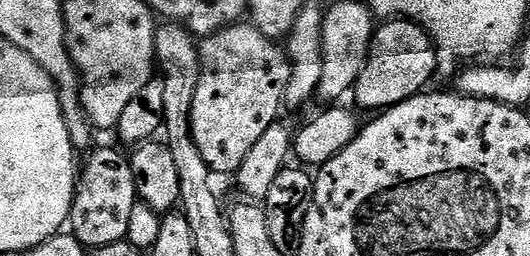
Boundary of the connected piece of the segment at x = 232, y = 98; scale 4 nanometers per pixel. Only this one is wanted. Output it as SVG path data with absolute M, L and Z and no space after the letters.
M251 23L228 25L200 42L201 74L193 104L193 138L199 147L199 155L203 155L214 174L236 174L243 159L247 159L247 151L263 139L263 131L278 120L280 113L277 112L282 112L287 79L291 79L291 63L288 52L277 45L280 44L274 38L263 35Z

